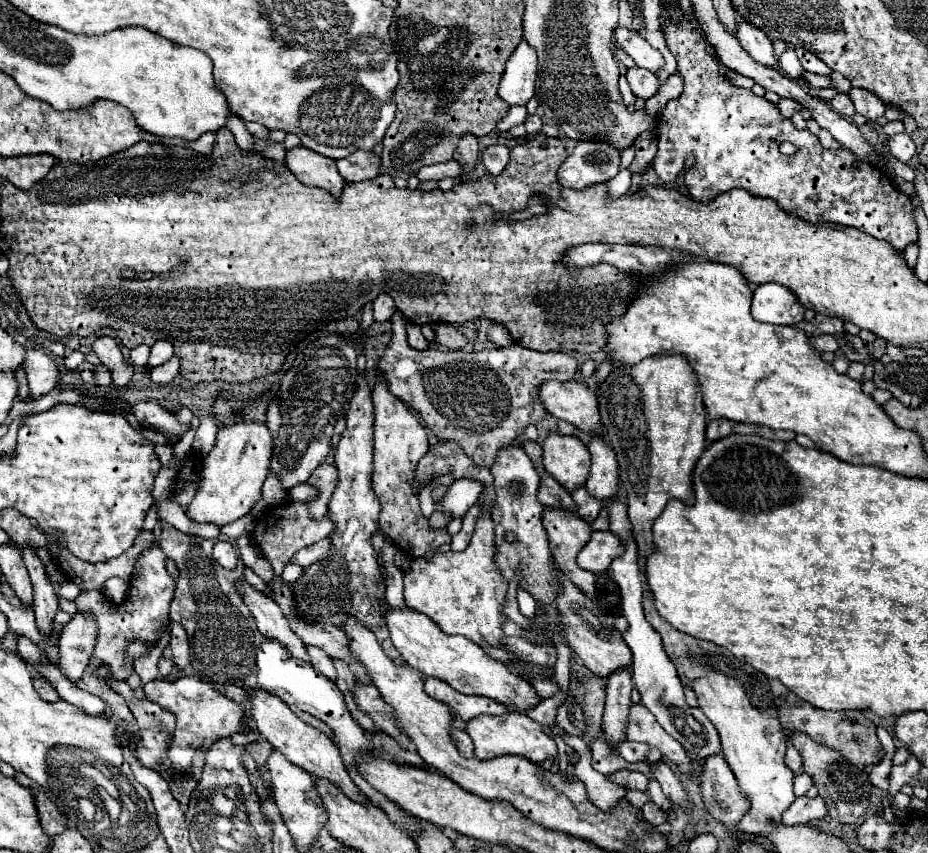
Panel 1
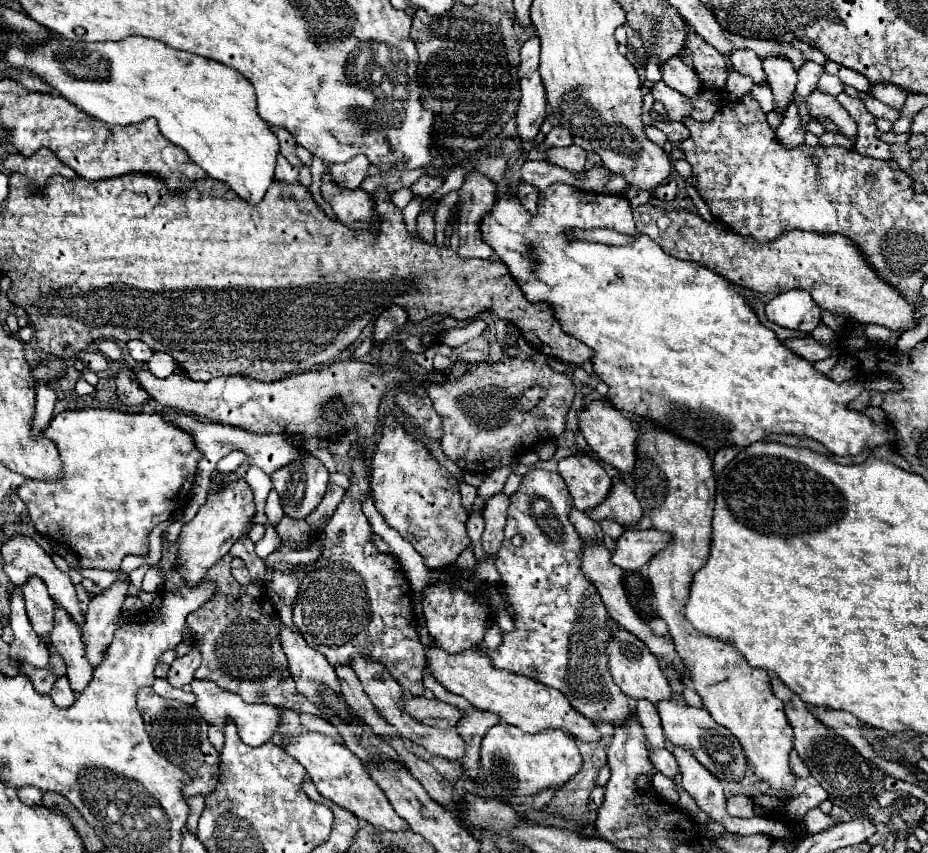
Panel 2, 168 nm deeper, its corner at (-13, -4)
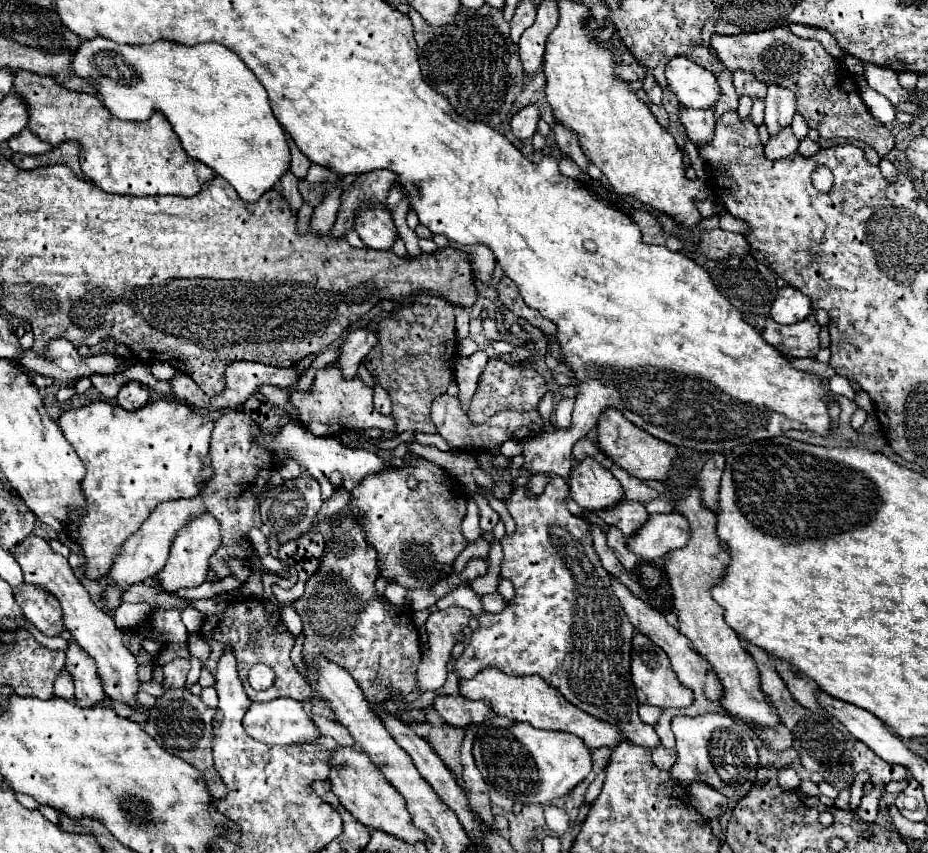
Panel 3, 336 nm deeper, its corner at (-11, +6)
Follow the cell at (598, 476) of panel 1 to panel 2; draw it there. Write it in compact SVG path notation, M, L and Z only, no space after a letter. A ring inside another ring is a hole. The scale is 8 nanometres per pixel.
M624 482L614 484L610 496L598 508L588 510L588 516L594 522L600 522L600 520L616 520L624 528L634 528L640 522L642 514L644 512L640 508L634 492Z

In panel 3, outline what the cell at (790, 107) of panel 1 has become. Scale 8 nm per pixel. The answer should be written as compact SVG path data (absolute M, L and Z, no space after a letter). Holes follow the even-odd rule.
M784 126L776 136L770 136L768 144L766 144L766 158L770 160L778 160L778 158L786 158L788 154L798 150L798 140L792 132L792 126Z

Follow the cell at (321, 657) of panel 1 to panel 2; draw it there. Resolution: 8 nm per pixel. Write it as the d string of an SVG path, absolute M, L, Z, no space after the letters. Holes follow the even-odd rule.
M338 666L336 668L336 674L338 674L338 680L340 680L340 686L342 686L342 696L346 698L348 706L354 708L354 712L378 734L378 736L400 736L396 734L396 730L392 728L392 724L388 724L380 712L376 710L376 706L368 700L358 676L354 674L352 668L348 666Z

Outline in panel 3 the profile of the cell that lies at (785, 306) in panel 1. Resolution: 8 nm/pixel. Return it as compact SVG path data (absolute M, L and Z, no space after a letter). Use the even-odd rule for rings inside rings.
M784 286L770 310L770 316L778 324L796 324L812 314L812 304L806 294L794 286Z

